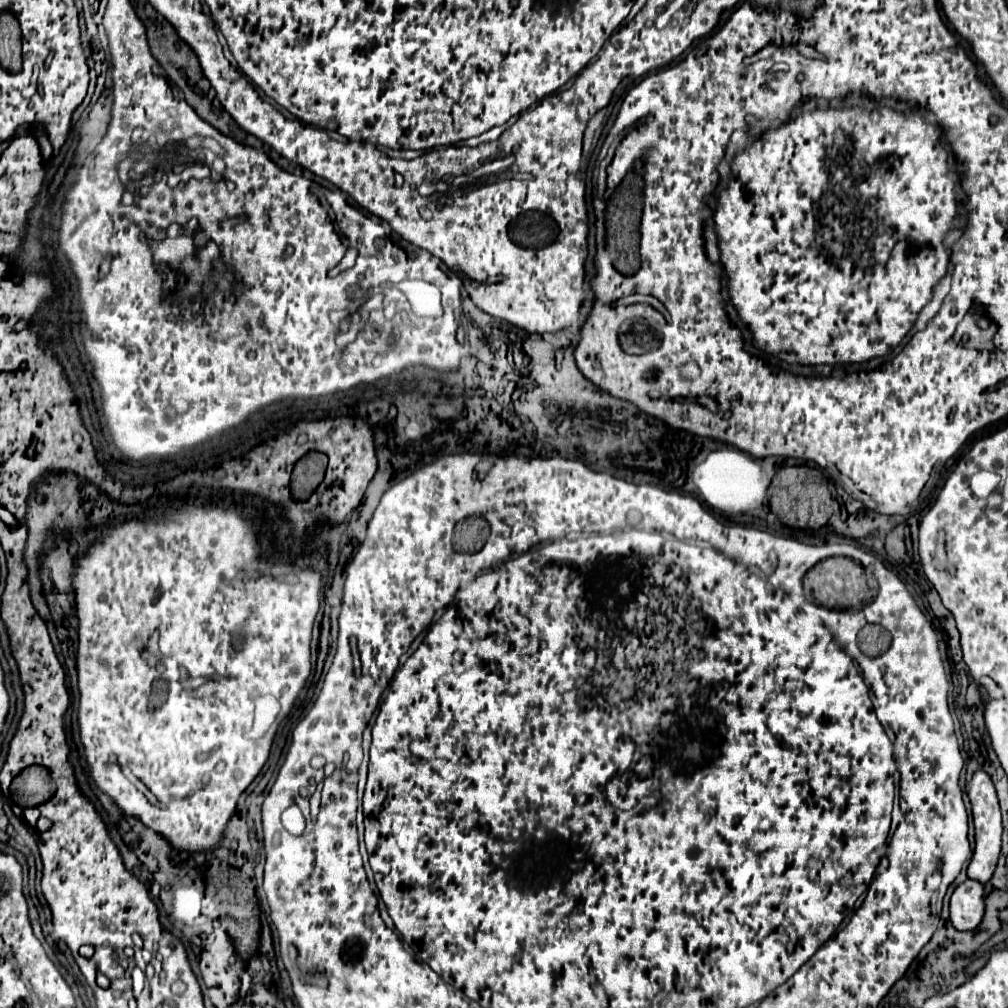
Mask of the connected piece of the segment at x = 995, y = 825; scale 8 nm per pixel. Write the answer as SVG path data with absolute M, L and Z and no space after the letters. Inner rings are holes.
M976 771L972 781L970 781L970 791L968 791L970 803L972 803L972 821L974 821L974 855L968 865L968 877L974 881L980 881L982 885L992 879L992 873L998 863L1000 855L1000 835L1002 835L1002 819L1000 819L1000 805L996 797L994 783L988 773Z

